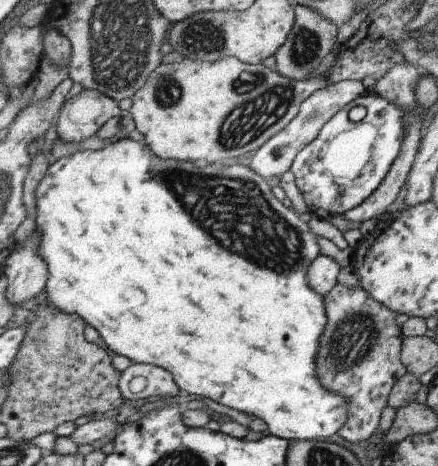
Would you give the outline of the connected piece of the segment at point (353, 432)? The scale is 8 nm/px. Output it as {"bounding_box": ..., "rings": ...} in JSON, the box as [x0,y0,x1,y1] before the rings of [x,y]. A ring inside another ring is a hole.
{"bounding_box":[319,283,406,442],"rings":[[[335,283],[324,298],[325,330],[323,330],[323,350],[319,350],[319,374],[323,374],[323,384],[327,388],[339,390],[341,396],[347,400],[347,418],[345,424],[337,430],[337,435],[349,442],[362,442],[378,429],[379,413],[387,405],[387,396],[395,382],[406,371],[399,360],[401,340],[403,338],[400,327],[395,323],[397,312],[391,312],[383,304],[375,302],[361,286],[347,287]]]}

